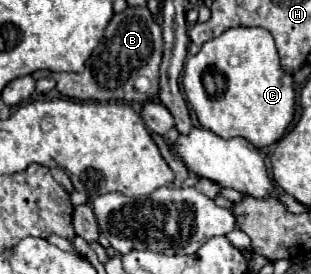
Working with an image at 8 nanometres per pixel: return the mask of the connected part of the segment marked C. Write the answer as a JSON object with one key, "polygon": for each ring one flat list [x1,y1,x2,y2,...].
{"polygon":[[232,28,208,40,198,54,186,60,182,84,188,106,196,114,200,126,220,138,242,136,252,146,264,148,278,142,294,118,294,80,280,68,274,38,264,28]]}

